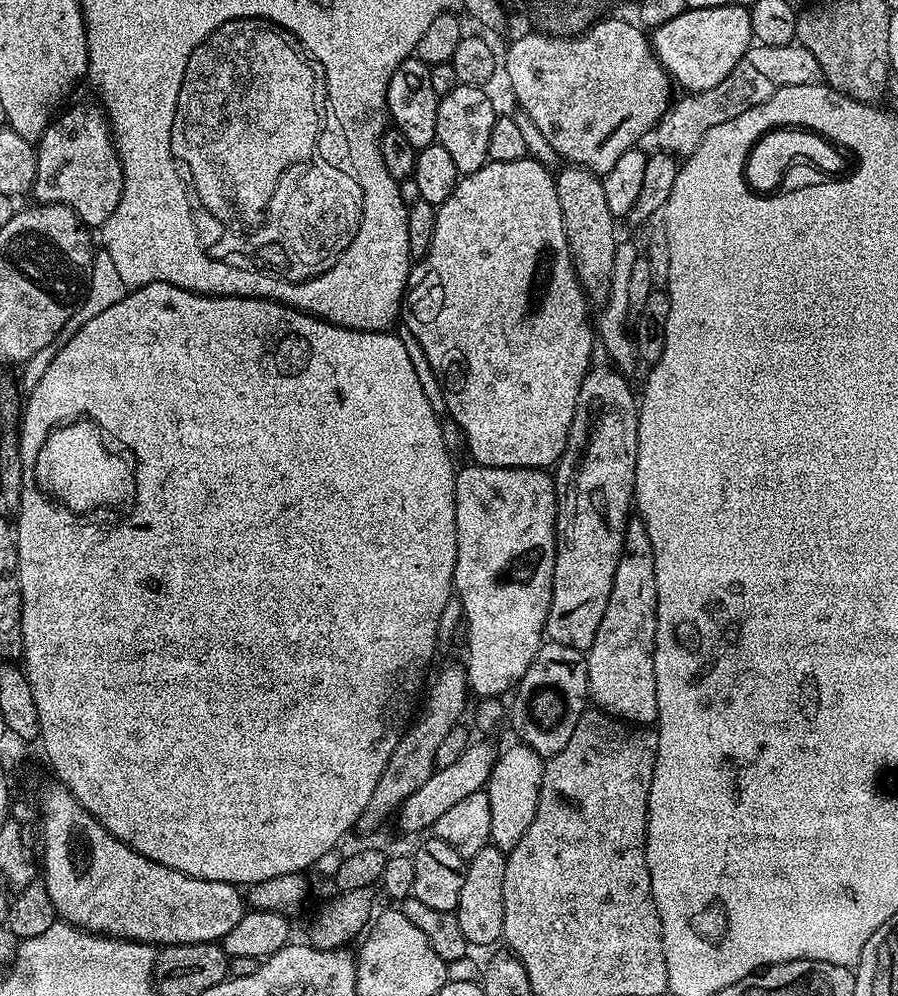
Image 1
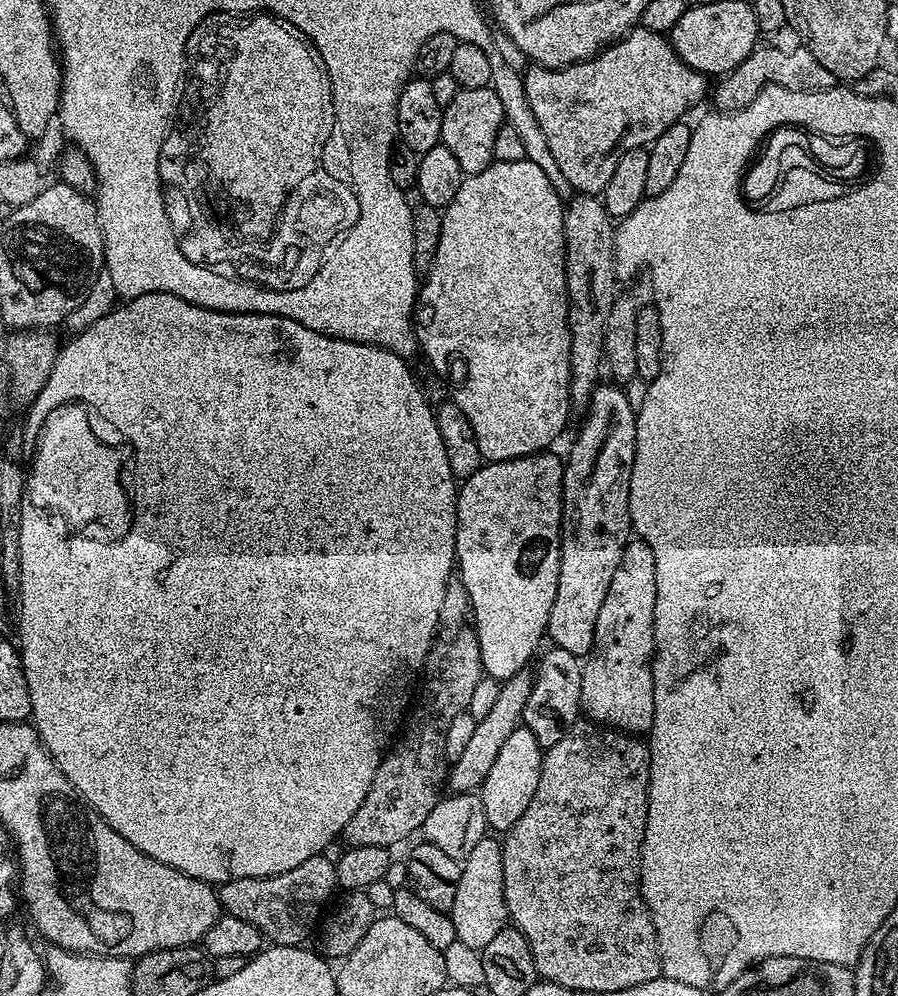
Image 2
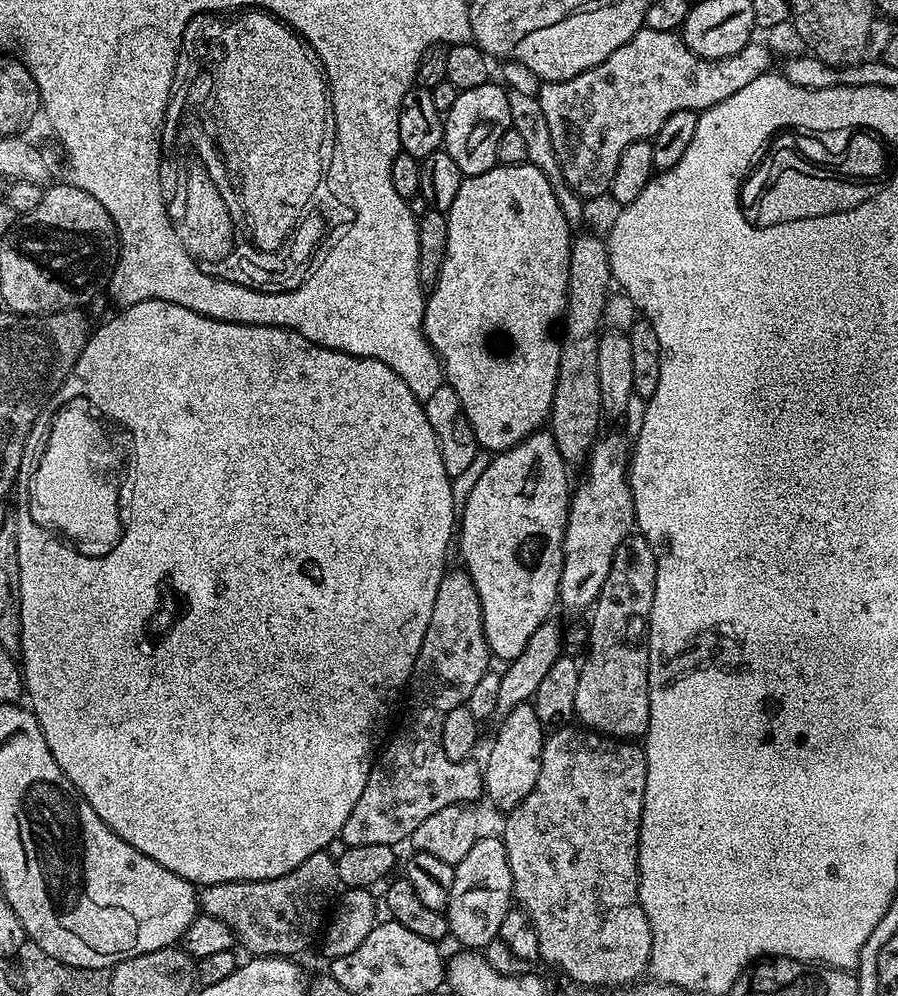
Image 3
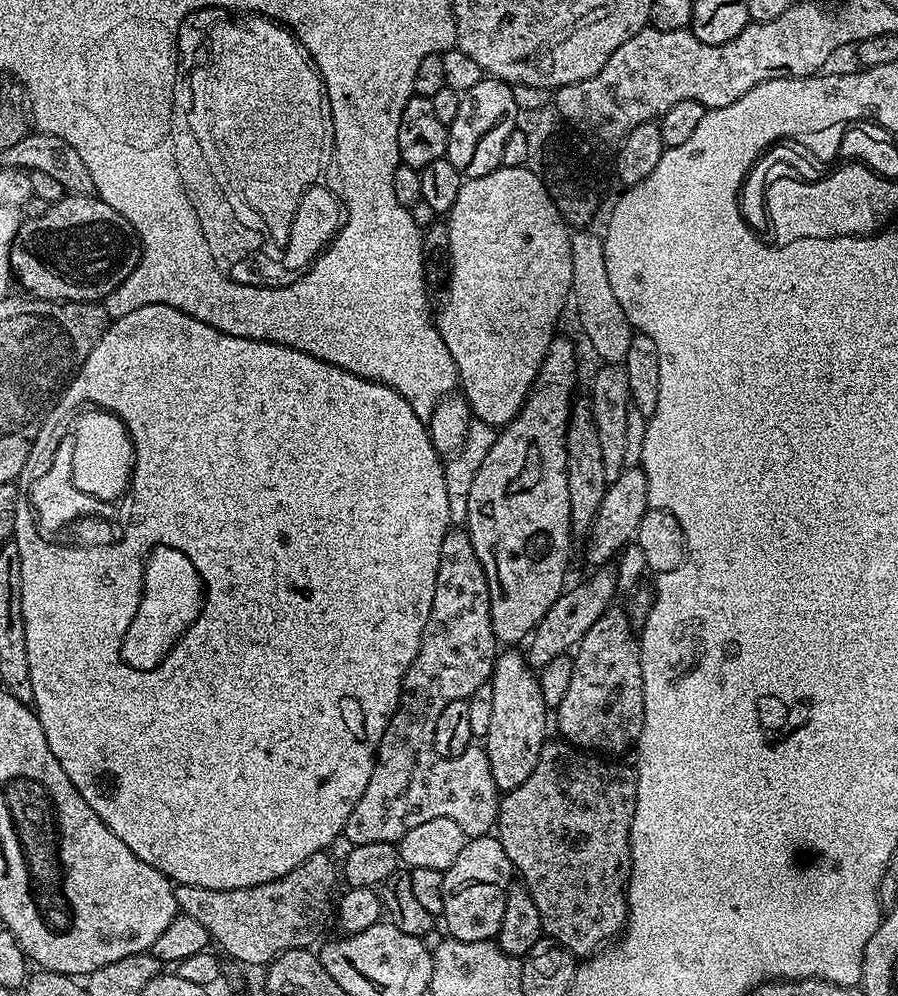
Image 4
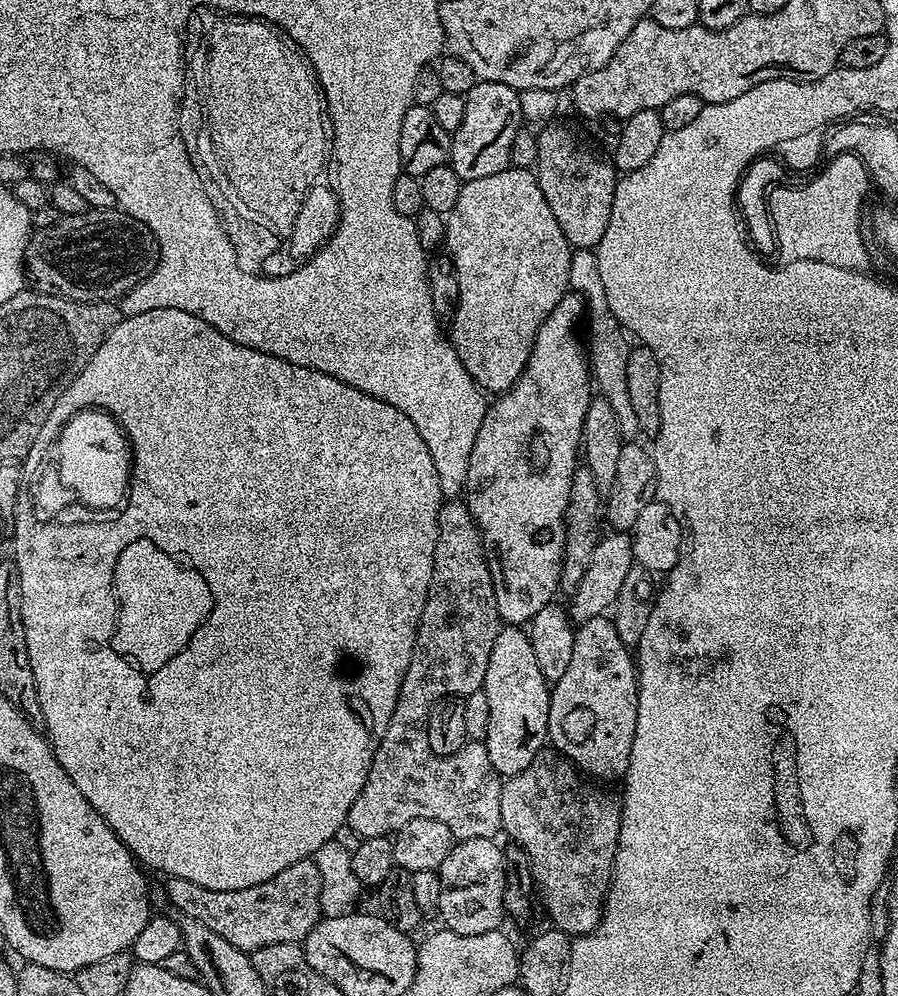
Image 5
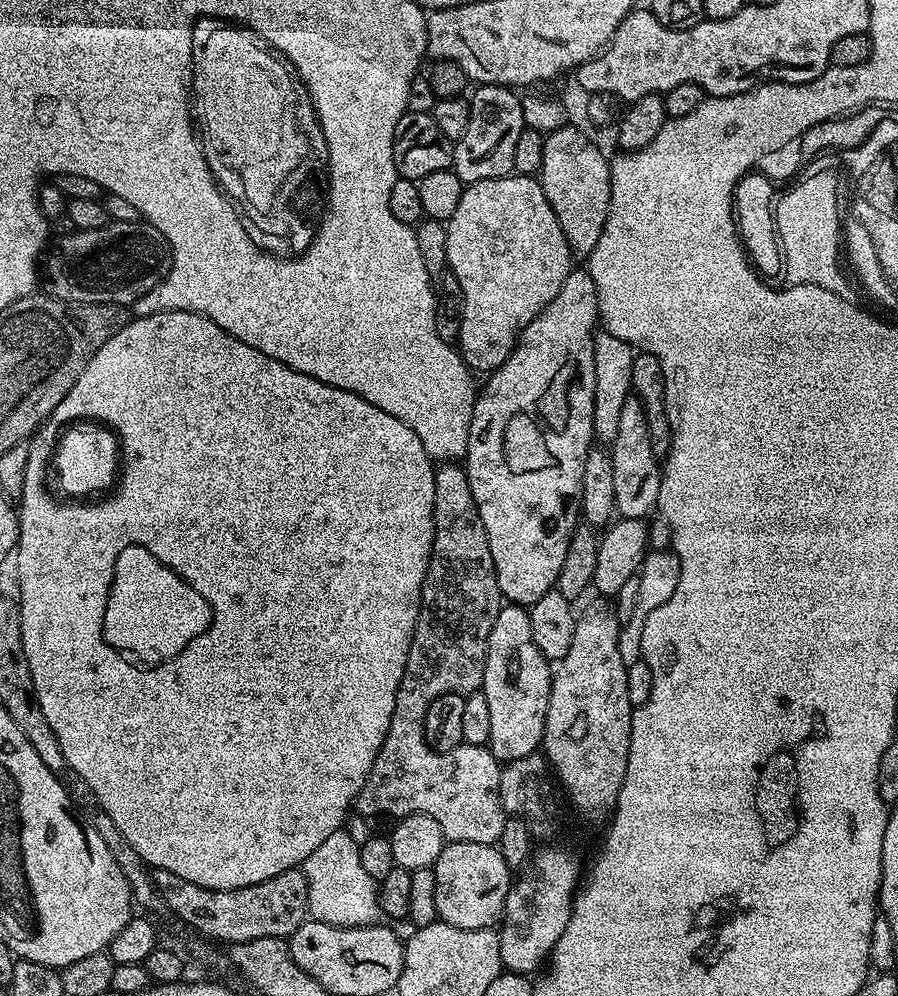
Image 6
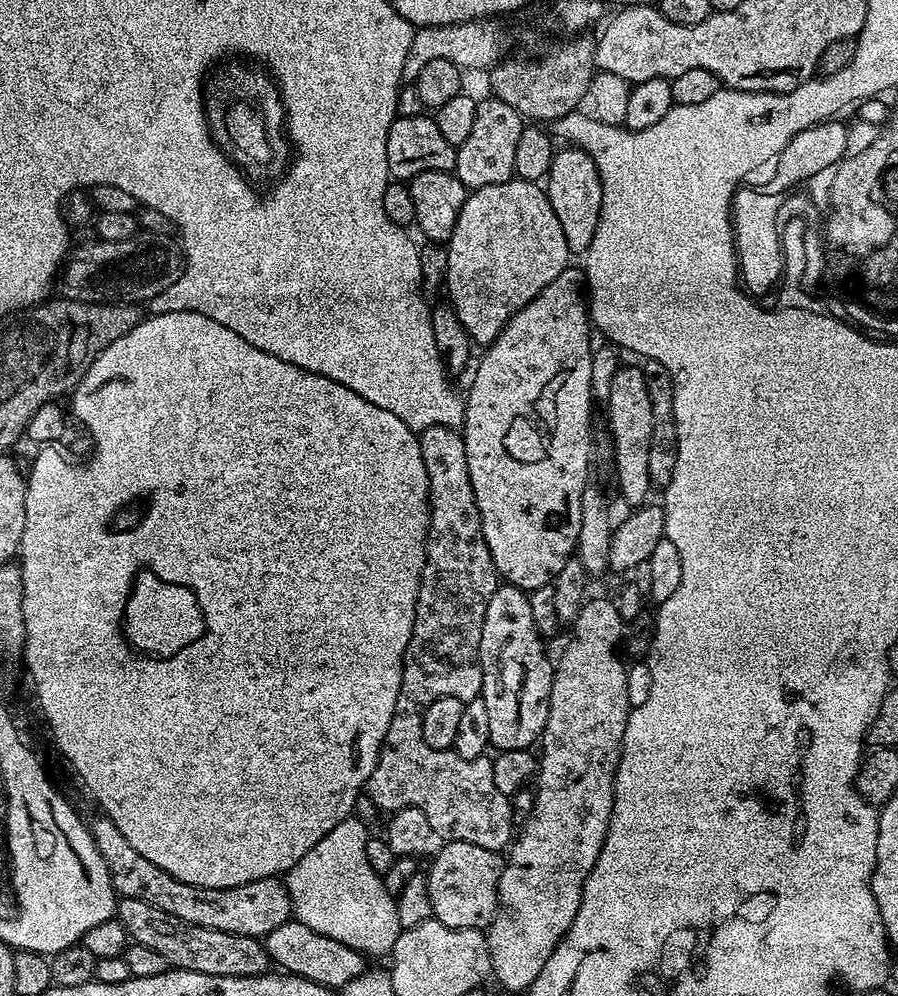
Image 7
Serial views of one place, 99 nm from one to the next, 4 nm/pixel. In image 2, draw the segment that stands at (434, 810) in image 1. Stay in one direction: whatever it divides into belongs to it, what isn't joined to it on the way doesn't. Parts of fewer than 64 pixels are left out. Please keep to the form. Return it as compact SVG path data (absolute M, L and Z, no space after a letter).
M525 670L501 683L500 693L494 701L493 708L487 712L486 718L477 720L474 735L470 737L466 750L462 750L462 754L458 754L458 758L451 761L446 784L453 793L475 793L483 784L486 774L490 774L490 766L494 766L494 758L498 758L506 738L510 738L510 734L514 734L514 730L521 727L526 710L526 698L530 698L532 678L533 673Z

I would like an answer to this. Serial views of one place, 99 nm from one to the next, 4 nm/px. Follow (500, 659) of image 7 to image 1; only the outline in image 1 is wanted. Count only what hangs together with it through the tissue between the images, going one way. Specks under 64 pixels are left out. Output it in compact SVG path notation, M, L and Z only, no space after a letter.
M516 742L513 745L513 748L497 755L496 765L486 785L490 798L490 844L505 854L518 846L522 834L530 830L530 822L534 822L534 810L538 810L538 794L542 790L545 762L545 757L530 750L525 744Z

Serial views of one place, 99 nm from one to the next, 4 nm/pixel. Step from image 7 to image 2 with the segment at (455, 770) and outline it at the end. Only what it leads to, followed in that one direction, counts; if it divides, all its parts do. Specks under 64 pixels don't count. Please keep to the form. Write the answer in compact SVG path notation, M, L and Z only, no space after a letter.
M471 627L454 633L449 640L440 638L433 643L427 658L424 660L422 683L419 685L419 688L421 687L420 697L417 700L415 697L414 703L407 713L402 735L384 753L384 759L376 768L374 782L370 782L370 790L366 794L362 806L358 806L354 818L350 818L350 822L346 822L342 840L347 847L382 846L391 849L392 844L402 843L411 832L419 833L423 829L426 814L430 814L430 810L434 810L434 806L440 801L446 788L450 764L444 754L444 735L450 722L454 722L454 718L458 714L468 710L468 703L474 694L474 686L478 686L478 682L484 675L486 673L482 666L482 654L478 646L478 638Z

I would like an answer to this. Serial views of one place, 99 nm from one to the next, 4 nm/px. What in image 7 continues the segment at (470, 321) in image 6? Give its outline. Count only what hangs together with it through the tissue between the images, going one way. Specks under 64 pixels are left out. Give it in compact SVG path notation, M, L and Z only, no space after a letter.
M513 178L494 186L482 186L469 191L466 202L458 214L458 222L454 226L452 237L446 242L446 247L448 250L446 296L448 292L449 298L447 297L447 299L450 301L450 307L458 314L466 334L472 339L473 345L476 346L487 346L494 343L500 331L506 326L508 319L518 310L522 310L522 306L529 304L538 294L542 294L542 290L546 290L546 286L550 286L550 282L554 282L554 278L558 278L558 274L562 274L564 269L569 267L570 264L570 253L567 248L566 237L563 234L561 223L558 222L557 215L551 209L547 191L539 183L519 178Z

